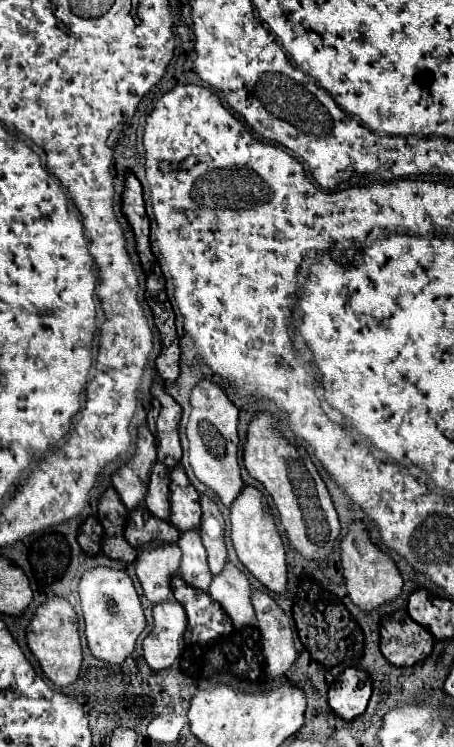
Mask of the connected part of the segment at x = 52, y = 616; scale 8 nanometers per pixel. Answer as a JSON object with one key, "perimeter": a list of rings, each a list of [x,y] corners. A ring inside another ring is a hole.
{"perimeter":[[[52,597],[44,605],[40,605],[34,619],[30,621],[26,639],[28,639],[30,651],[40,661],[44,675],[56,687],[70,687],[78,679],[80,667],[82,667],[82,645],[80,645],[80,637],[78,637],[78,617],[66,599]]]}

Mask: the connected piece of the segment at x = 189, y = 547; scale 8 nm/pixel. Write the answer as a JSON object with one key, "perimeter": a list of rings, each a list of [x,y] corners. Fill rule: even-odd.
{"perimeter":[[[198,531],[182,533],[180,539],[178,539],[178,547],[184,553],[182,555],[182,565],[178,569],[184,583],[188,583],[194,589],[208,591],[210,581],[212,581],[212,573],[208,569],[206,549],[202,545],[202,539],[200,539]]]}

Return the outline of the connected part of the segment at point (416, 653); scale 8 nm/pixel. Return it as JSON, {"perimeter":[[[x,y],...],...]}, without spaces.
{"perimeter":[[[396,611],[392,617],[382,619],[380,635],[382,635],[382,641],[380,641],[382,655],[392,665],[396,665],[396,667],[412,667],[412,665],[424,661],[432,653],[434,639],[432,639],[430,631],[424,629],[424,627],[420,627],[416,621],[412,621],[412,617],[406,611]]]}

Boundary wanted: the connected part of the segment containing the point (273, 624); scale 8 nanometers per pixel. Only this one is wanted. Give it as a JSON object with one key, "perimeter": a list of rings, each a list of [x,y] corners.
{"perimeter":[[[254,591],[252,603],[256,609],[256,619],[262,635],[262,649],[264,649],[268,671],[272,677],[282,679],[284,673],[296,661],[290,621],[286,613],[276,605],[276,601],[268,597],[266,591]]]}

